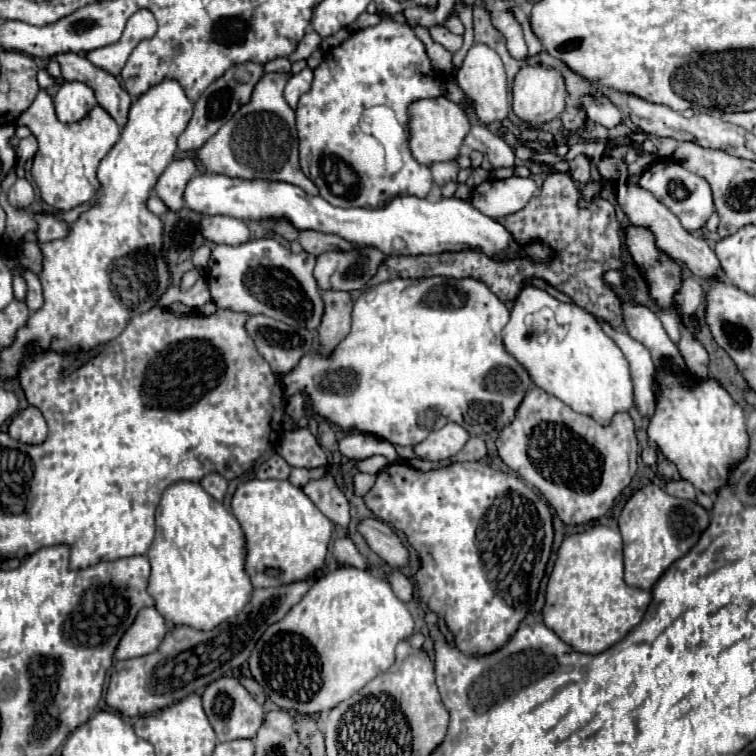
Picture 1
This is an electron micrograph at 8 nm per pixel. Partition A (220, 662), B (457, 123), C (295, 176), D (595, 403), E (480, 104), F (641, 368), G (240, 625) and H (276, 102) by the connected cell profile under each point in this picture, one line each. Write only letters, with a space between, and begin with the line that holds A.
A G
B
C H
D
E
F

